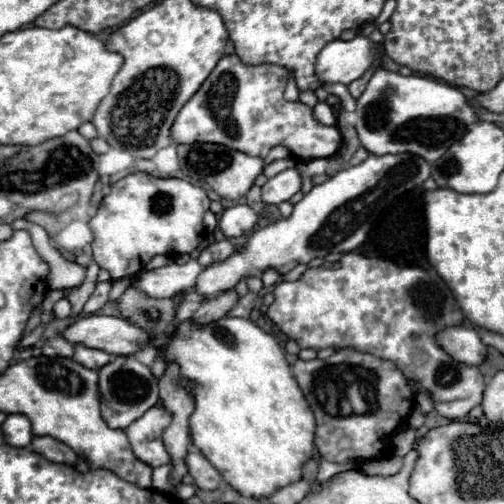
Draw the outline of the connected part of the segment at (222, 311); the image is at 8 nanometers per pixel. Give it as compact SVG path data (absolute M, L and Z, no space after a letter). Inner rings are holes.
M235 290L223 292L223 294L219 294L219 296L215 296L215 298L203 300L201 306L199 306L199 310L197 310L191 318L193 318L193 322L199 324L199 326L205 326L205 324L209 324L209 322L217 322L217 320L221 320L221 318L227 316L227 312L231 310L231 306L233 306L235 302L237 302Z

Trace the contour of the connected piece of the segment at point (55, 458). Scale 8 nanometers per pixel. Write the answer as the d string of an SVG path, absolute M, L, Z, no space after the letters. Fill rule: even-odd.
M35 436L31 442L31 450L49 462L59 462L59 464L69 464L69 466L75 466L77 462L77 454L67 444L51 436Z

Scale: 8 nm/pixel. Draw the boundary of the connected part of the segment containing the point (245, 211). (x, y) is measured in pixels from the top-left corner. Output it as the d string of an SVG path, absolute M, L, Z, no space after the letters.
M237 204L233 208L227 208L219 218L219 228L227 238L239 238L249 232L253 232L259 216L257 212L247 204Z

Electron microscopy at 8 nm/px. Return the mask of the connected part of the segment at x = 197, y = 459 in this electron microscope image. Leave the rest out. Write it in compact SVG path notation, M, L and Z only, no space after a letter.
M191 448L185 462L187 462L189 474L193 476L197 488L201 488L205 492L211 492L211 490L217 490L219 488L223 476L209 464L209 460L199 450Z

